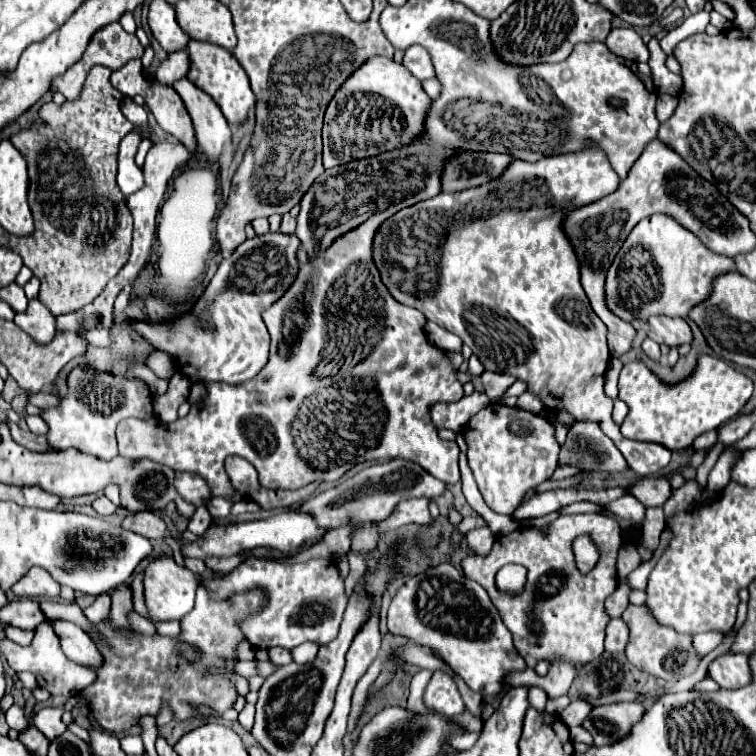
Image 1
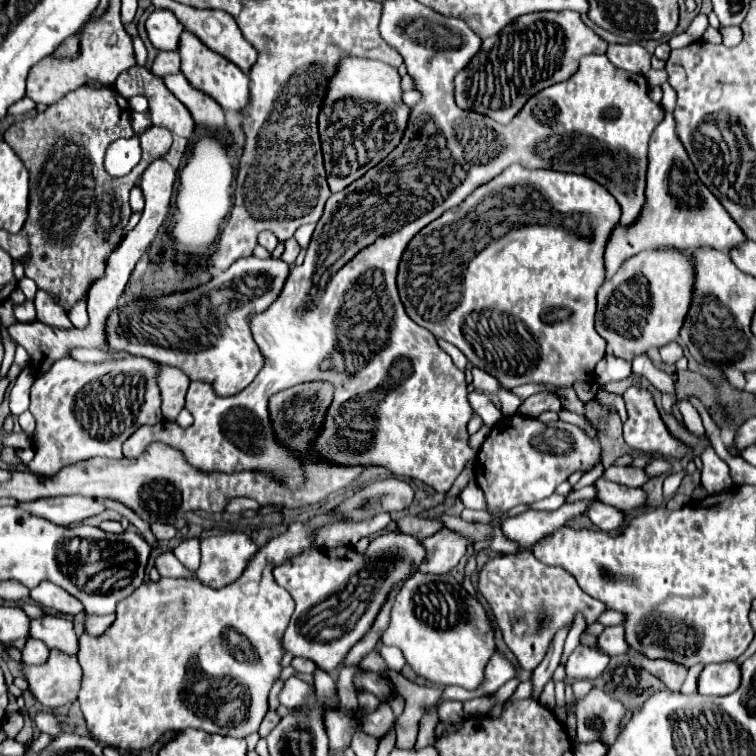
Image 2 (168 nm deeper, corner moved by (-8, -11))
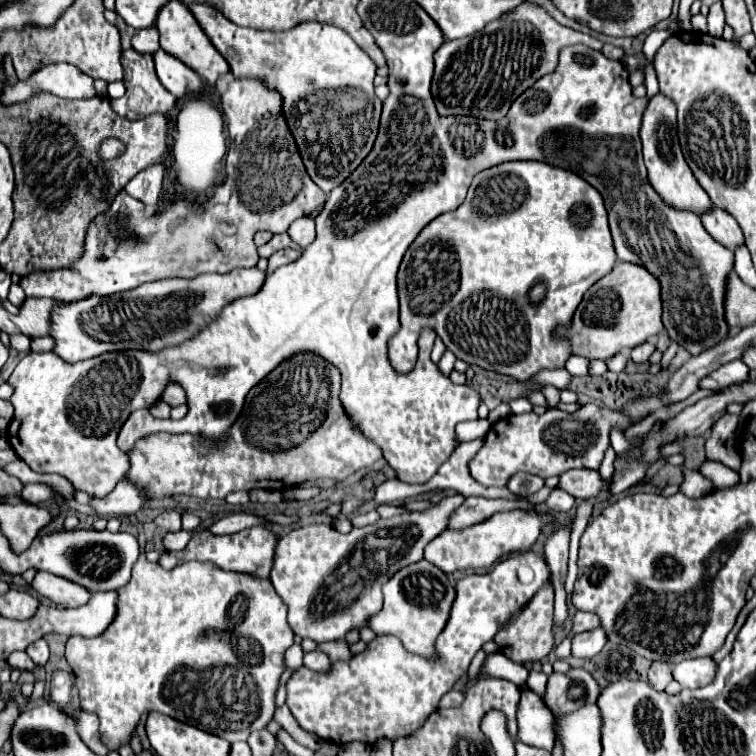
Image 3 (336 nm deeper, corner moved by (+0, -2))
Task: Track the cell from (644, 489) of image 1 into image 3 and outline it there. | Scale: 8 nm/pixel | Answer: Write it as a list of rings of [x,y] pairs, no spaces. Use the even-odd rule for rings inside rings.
[[[572,469],[558,475],[558,489],[570,493],[576,499],[588,499],[600,491],[606,491],[608,483],[604,483],[596,471]]]

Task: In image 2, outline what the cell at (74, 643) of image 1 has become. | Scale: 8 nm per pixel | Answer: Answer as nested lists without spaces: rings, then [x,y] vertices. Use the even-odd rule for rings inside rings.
[[[44,616],[42,620],[32,620],[30,636],[42,640],[48,648],[58,648],[68,656],[78,656],[78,636],[74,624],[66,618]]]

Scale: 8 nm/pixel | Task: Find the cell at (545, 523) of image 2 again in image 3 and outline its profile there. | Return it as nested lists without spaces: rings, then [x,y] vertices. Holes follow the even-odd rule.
[[[506,511],[496,513],[490,519],[476,523],[472,527],[464,527],[460,531],[446,529],[442,535],[432,539],[428,547],[424,549],[424,559],[436,567],[440,567],[444,573],[454,573],[458,569],[486,569],[500,557],[516,551],[528,551],[538,535],[542,533],[544,523],[554,523],[548,515],[538,515],[536,511]]]

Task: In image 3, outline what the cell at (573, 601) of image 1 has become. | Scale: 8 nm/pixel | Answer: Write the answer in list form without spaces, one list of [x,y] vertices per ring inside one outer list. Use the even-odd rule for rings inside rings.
[[[546,583],[536,597],[528,603],[526,609],[520,611],[520,615],[516,617],[516,621],[508,627],[502,627],[500,633],[496,635],[496,645],[502,649],[502,653],[516,661],[516,663],[524,663],[524,661],[542,661],[550,655],[552,647],[554,647],[554,633],[552,633],[552,611],[554,611],[554,591],[552,591],[552,583]]]

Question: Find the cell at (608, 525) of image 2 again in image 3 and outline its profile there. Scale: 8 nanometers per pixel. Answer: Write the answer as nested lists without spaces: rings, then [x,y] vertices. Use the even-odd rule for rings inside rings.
[[[554,489],[548,497],[546,497],[546,507],[550,509],[550,511],[570,511],[572,507],[574,507],[574,503],[576,503],[576,499],[572,497],[572,495],[568,495],[566,491],[562,491],[562,489]]]

